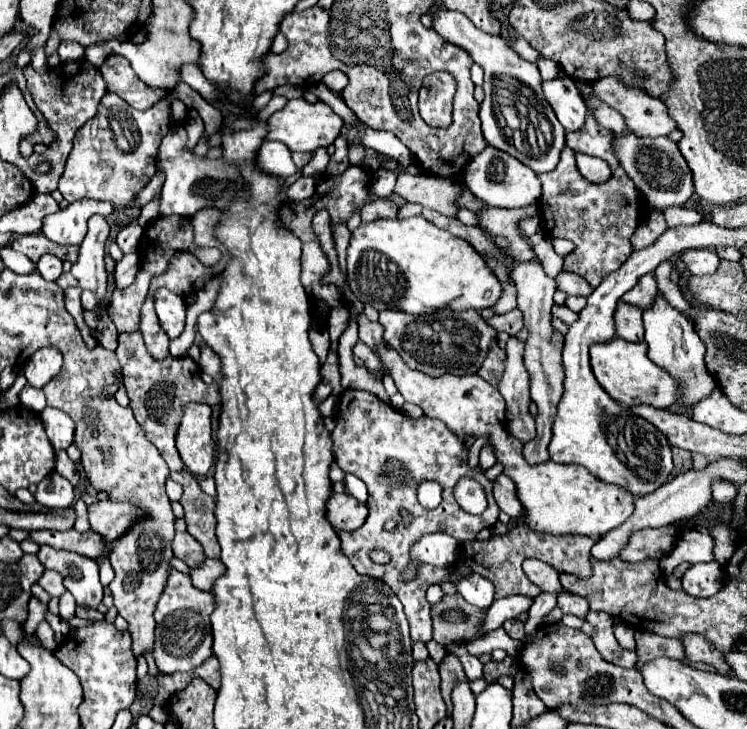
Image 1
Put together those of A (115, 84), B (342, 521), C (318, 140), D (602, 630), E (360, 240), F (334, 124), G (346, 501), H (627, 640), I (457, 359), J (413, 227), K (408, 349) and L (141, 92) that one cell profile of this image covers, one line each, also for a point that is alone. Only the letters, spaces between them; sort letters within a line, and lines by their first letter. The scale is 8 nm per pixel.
A L
B G
C F
D
E J
H
I K

